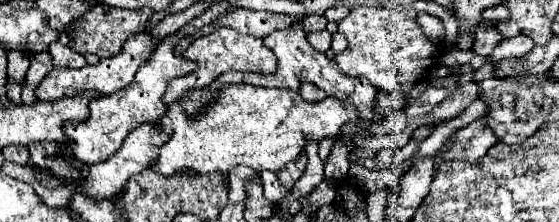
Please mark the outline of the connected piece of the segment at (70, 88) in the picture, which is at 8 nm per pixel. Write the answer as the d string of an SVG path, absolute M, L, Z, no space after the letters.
M141 32L141 34L135 34L131 36L123 50L113 56L113 58L105 58L101 60L97 66L83 66L83 68L53 68L43 80L41 84L37 86L35 90L35 96L39 100L55 100L55 98L63 98L63 96L73 96L73 94L79 94L83 90L97 90L97 92L103 92L105 96L129 86L133 82L133 76L135 72L139 70L139 66L151 58L155 50L155 44L151 44L151 38L147 32Z

